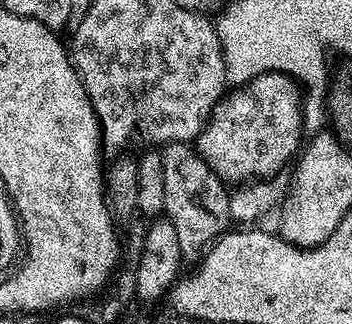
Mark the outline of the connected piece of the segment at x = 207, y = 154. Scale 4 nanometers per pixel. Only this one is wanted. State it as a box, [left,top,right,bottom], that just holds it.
[194,73,306,183]

